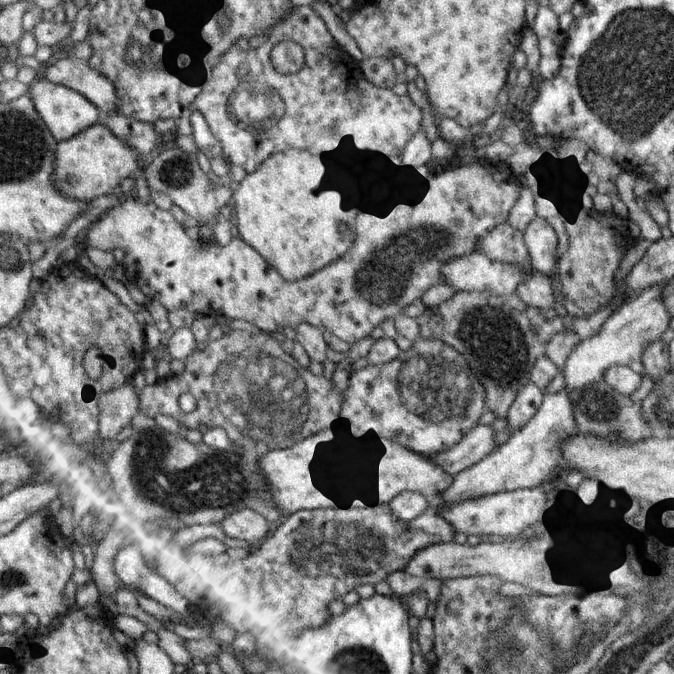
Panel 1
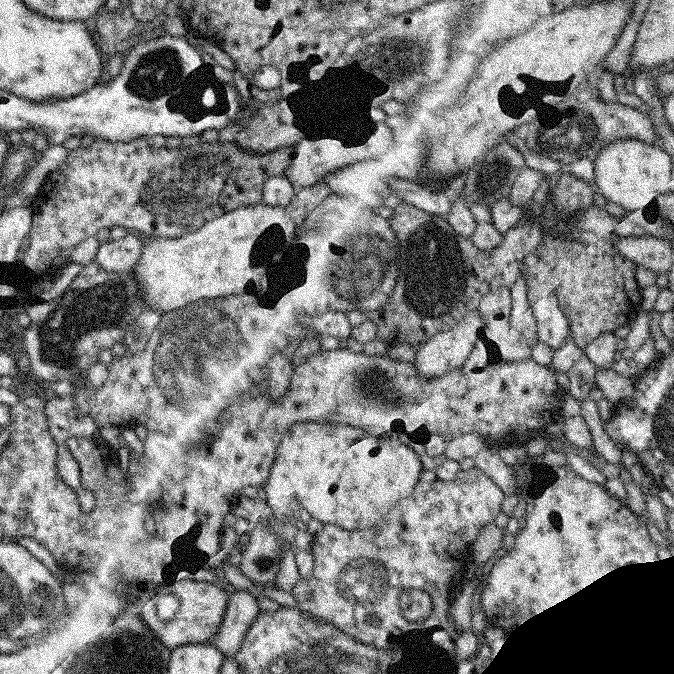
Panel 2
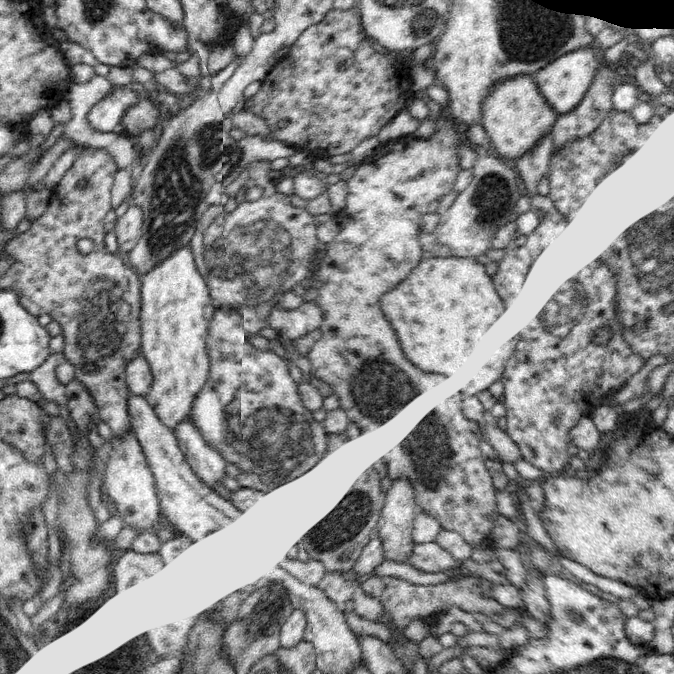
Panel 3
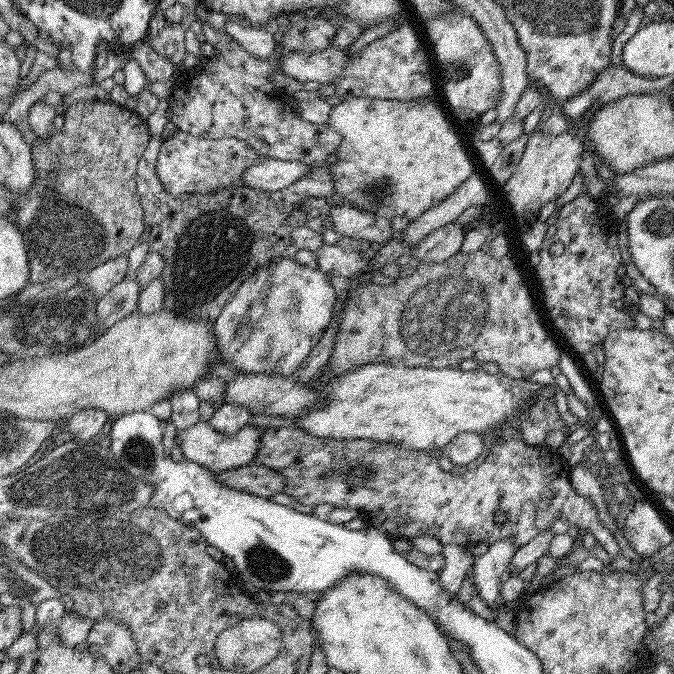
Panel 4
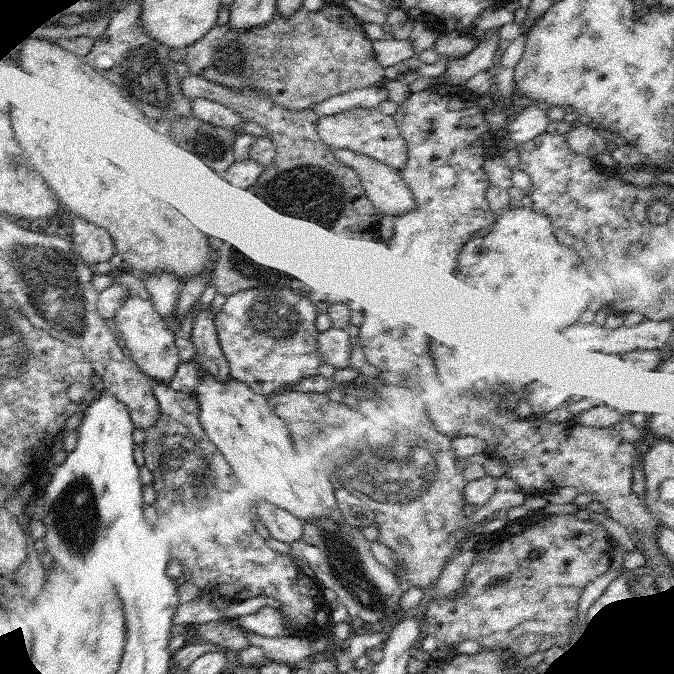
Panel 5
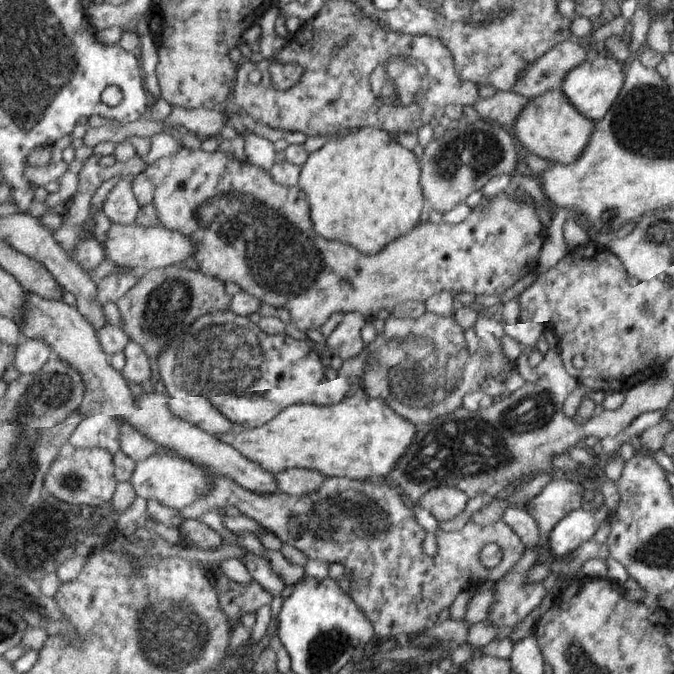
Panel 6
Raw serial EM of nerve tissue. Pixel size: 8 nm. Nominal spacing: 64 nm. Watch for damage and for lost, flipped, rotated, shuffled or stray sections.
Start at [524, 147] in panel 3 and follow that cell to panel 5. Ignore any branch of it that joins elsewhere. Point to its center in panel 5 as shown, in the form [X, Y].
[667, 459]

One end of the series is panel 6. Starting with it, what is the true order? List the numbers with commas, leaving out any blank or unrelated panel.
6, 3, 1, 2, 5, 4

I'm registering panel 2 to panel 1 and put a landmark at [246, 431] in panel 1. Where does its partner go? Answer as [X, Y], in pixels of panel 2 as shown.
[167, 334]

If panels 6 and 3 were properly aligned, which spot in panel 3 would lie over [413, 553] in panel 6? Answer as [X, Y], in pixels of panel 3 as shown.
[80, 260]

